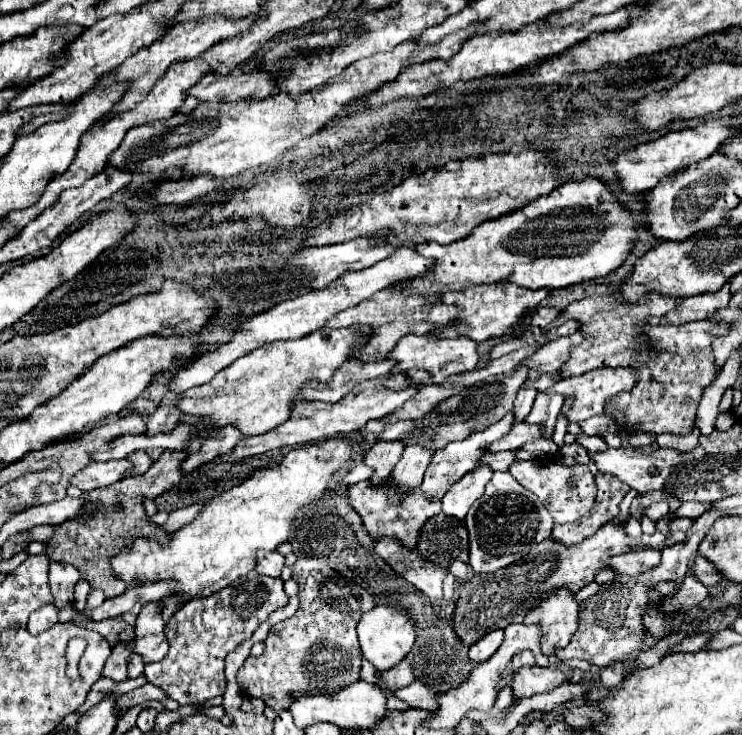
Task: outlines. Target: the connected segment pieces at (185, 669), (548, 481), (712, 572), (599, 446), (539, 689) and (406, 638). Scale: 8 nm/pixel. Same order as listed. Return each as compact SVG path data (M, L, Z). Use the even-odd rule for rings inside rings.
M248 573L238 577L234 585L220 589L218 593L194 599L182 605L166 623L166 637L170 651L160 663L150 663L144 669L148 681L160 687L170 699L180 705L204 703L216 695L224 695L224 659L242 641L250 639L262 621L266 621L278 607L284 607L288 597L284 593L282 579L262 577L258 573Z
M516 461L510 465L510 475L528 491L532 491L542 505L550 511L556 523L574 523L584 515L584 509L593 507L596 499L596 483L588 467L584 465L558 465L556 461ZM570 477L576 477L576 485L570 487Z
M696 555L692 575L704 585L714 585L716 581L722 581L722 575L710 563L706 563L706 559L702 555Z
M576 435L576 443L578 445L582 445L584 449L588 449L588 451L606 451L608 449L608 445L606 445L606 441L602 441L600 437L588 437L588 435Z
M522 667L514 673L512 677L512 697L514 699L524 699L524 697L532 697L536 693L548 693L552 689L556 689L558 685L562 685L566 679L566 675L558 669L552 667Z
M376 605L368 613L364 613L356 629L358 629L358 639L360 639L364 659L370 661L380 673L398 665L410 653L416 639L410 619L388 605Z

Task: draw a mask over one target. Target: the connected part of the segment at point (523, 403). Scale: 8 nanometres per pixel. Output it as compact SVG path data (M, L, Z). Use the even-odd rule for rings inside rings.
M526 387L526 389L520 389L518 391L518 397L516 397L516 403L514 403L514 409L512 409L516 423L522 423L526 419L526 415L532 409L532 403L534 403L536 393L538 391L534 387Z

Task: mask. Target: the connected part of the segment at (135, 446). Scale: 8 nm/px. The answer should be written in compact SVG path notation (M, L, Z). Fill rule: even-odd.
M354 327L354 329L318 329L298 341L274 341L270 345L262 345L240 357L222 373L218 373L210 383L192 387L180 393L176 407L180 409L186 419L178 419L170 433L158 433L148 437L148 433L140 435L120 435L112 441L112 449L104 453L90 453L90 459L96 463L110 461L110 459L124 459L136 451L146 451L150 447L160 449L186 449L194 437L202 439L218 439L218 429L232 425L236 427L242 437L252 437L266 433L278 427L286 417L290 417L290 407L298 401L298 389L302 389L304 381L318 379L330 381L334 369L348 361L352 351L358 351L364 341L368 339L368 327Z

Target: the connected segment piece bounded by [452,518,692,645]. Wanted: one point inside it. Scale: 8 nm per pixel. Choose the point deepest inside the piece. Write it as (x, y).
(487, 601)

